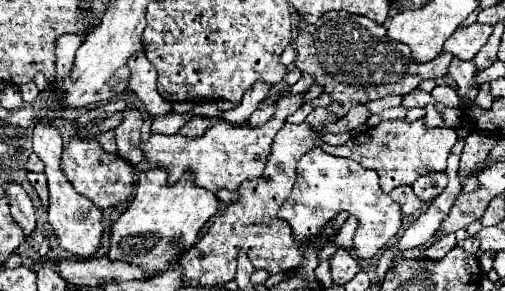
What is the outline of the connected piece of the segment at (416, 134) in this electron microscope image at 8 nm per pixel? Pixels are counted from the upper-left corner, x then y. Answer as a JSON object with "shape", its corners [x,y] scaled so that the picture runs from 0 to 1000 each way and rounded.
{"shape":[[[838,409],[806,423],[806,416],[758,416],[747,436],[735,436],[703,471],[695,471],[675,505],[655,505],[648,526],[667,540],[687,540],[727,581],[743,581],[754,615],[754,643],[774,663],[790,636],[814,636],[826,608],[846,601],[853,588],[881,588],[885,540],[893,505],[905,491],[909,464],[893,436],[842,436]]]}

